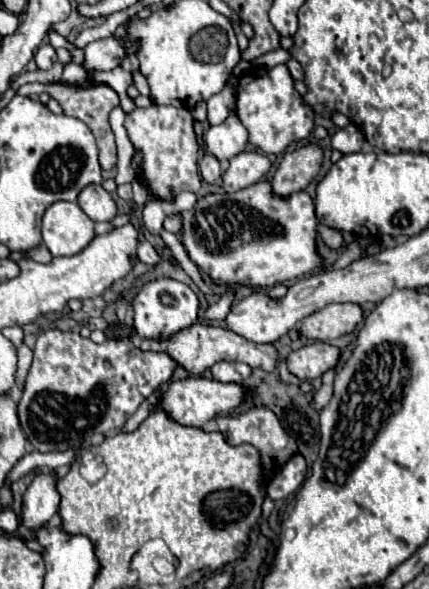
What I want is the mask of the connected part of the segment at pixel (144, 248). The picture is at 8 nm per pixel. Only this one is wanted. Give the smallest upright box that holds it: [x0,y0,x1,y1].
[136,236,160,266]

